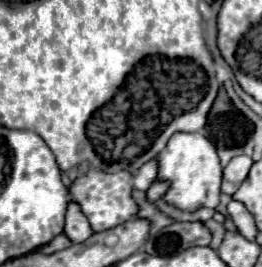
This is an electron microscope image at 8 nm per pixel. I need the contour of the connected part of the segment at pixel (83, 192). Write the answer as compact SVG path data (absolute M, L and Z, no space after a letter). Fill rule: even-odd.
M89 170L83 178L77 178L69 190L69 198L75 200L83 214L89 218L95 232L109 230L117 224L127 222L137 214L137 204L131 198L131 174L129 172L101 172Z

